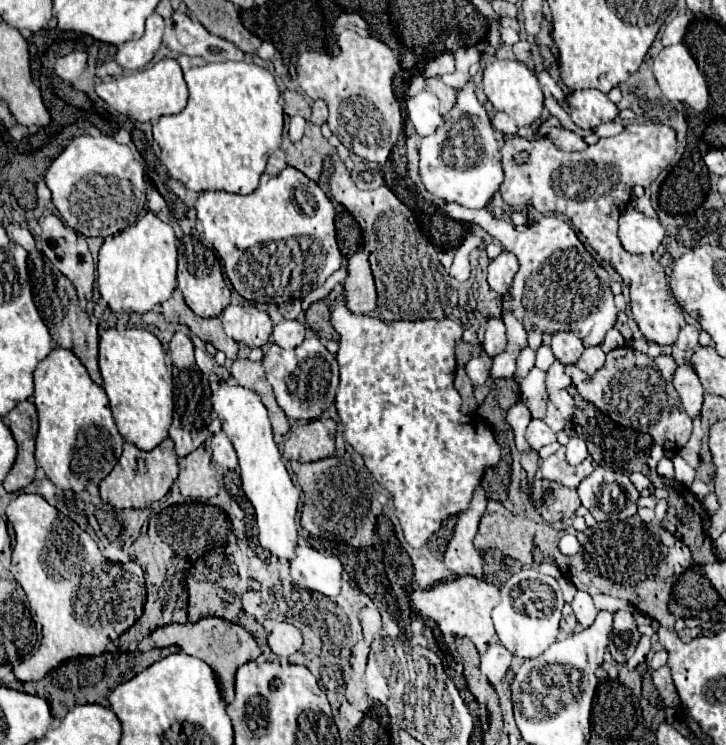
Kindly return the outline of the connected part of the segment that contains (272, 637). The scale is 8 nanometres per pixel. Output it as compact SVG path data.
M265 620L263 626L267 630L267 644L277 656L291 656L301 648L303 636L291 622Z

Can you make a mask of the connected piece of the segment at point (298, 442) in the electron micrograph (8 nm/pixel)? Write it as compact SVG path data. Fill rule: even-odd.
M331 418L311 420L289 432L283 446L285 460L313 462L333 456L335 452L335 422Z

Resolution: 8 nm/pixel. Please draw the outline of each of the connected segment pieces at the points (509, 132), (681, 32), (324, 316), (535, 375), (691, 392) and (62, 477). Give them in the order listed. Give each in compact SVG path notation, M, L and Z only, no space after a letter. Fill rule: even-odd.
M497 112L497 114L493 116L493 126L495 126L497 130L501 130L505 136L513 136L513 134L517 132L517 128L509 122L509 116L503 114L503 112Z
M679 14L677 18L673 18L673 20L667 24L667 28L665 28L663 36L661 36L663 46L679 44L679 42L683 40L683 36L685 36L687 26L689 26L691 20L693 20L693 16L689 16L689 14Z
M319 300L319 302L313 302L307 310L305 310L305 320L307 320L307 326L319 336L319 338L327 338L327 340L339 340L339 334L335 332L335 328L331 326L331 320L329 320L331 312L325 304L325 300Z
M533 368L521 380L521 396L527 402L527 408L531 410L533 418L545 418L545 404L547 404L545 376L547 376L547 372L543 372L539 368Z
M685 364L685 366L679 366L675 370L675 378L673 378L673 386L681 398L681 404L685 408L685 412L691 416L691 418L697 418L699 412L701 412L701 404L703 404L703 386L695 374L695 370Z
M55 348L37 366L33 402L39 416L35 458L49 480L57 488L73 492L83 492L89 484L99 484L117 464L123 438L117 432L105 390L89 378L85 366L71 350Z

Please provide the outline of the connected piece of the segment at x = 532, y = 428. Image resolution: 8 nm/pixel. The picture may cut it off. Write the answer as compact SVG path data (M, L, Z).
M531 420L527 426L527 442L531 448L539 450L541 446L555 442L555 432L543 420Z

